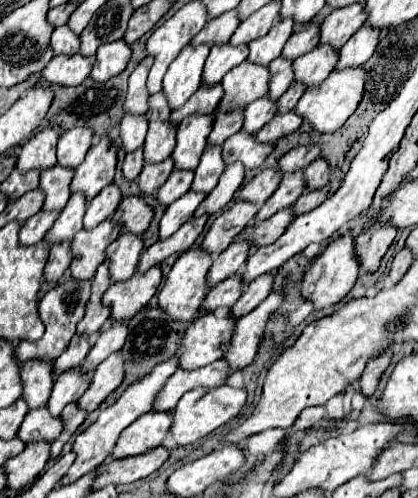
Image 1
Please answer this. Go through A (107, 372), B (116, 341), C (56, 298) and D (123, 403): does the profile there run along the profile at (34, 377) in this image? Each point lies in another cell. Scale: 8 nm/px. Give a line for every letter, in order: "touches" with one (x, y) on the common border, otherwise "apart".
A: apart
B: apart
C: touches (38, 357)
D: apart

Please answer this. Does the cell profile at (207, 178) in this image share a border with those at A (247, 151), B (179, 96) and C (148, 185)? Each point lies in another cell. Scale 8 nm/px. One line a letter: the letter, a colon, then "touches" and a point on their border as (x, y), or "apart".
A: touches (222, 155)
B: apart
C: apart

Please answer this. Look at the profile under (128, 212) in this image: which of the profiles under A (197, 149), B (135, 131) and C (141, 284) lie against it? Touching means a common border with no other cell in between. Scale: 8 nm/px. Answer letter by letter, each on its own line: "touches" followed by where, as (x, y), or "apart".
A: apart
B: apart
C: apart

